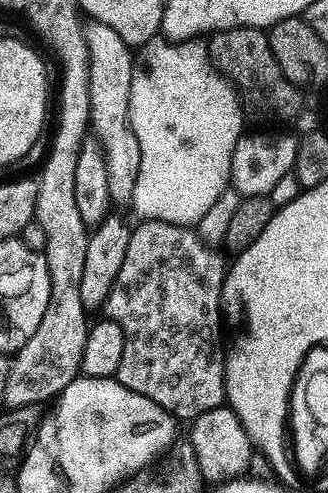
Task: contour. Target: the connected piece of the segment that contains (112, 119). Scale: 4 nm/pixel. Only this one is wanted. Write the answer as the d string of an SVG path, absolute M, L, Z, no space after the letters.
M91 20L84 29L86 35L86 46L88 47L88 59L90 60L90 129L93 136L97 137L102 154L104 155L104 163L108 165L108 195L111 202L115 206L126 205L129 206L134 200L134 192L136 191L136 175L140 175L140 143L136 143L136 135L130 130L130 116L128 115L128 99L132 91L132 79L134 78L134 70L136 68L136 57L132 54L131 46L124 43L124 39L120 39L120 35L116 35L116 31L112 31L112 27L108 27L100 21Z

